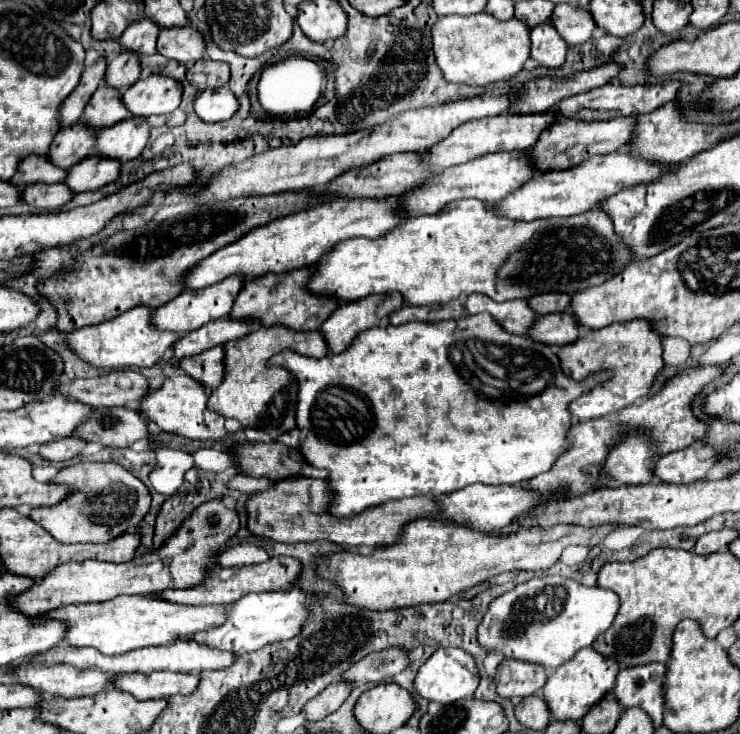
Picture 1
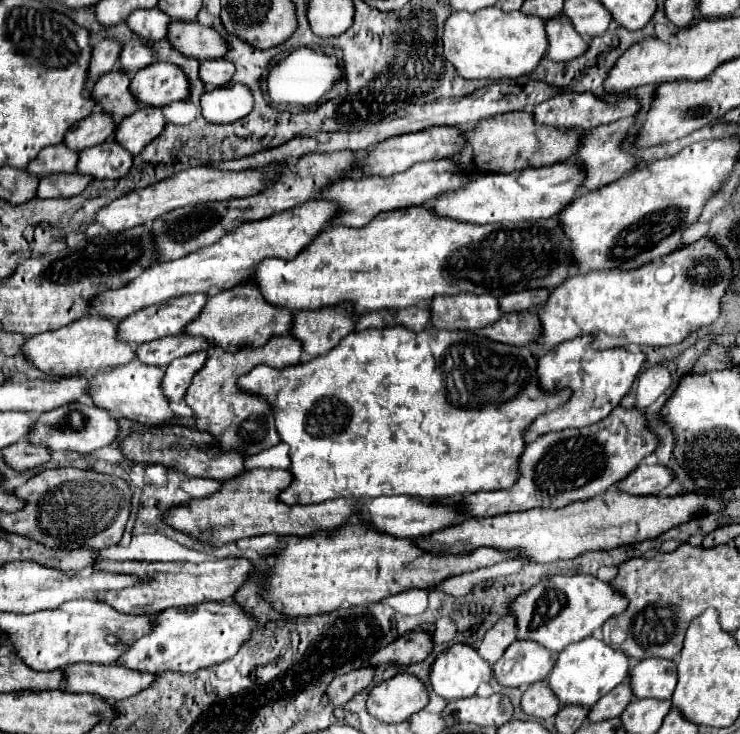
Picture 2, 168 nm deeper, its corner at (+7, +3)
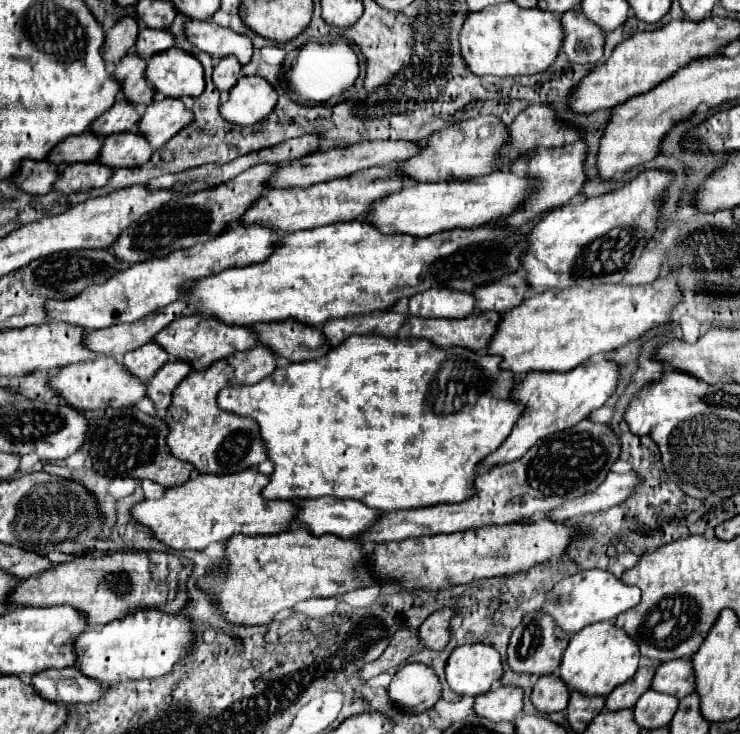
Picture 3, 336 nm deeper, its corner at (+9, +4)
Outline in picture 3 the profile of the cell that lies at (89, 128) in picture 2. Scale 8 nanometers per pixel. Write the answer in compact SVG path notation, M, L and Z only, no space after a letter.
M127 99L117 101L111 109L107 109L93 125L91 129L99 133L101 137L107 137L109 133L121 133L133 129L141 121L141 115L133 103Z

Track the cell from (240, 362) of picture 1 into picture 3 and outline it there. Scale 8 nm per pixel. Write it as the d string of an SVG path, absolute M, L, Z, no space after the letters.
M257 345L249 351L237 351L227 359L215 361L205 371L191 371L173 391L173 401L167 409L167 445L171 453L191 463L197 473L215 473L227 475L237 473L249 467L257 467L267 459L265 447L261 445L261 435L253 421L243 417L233 417L231 413L221 413L217 409L217 393L223 387L231 385L255 385L277 367L277 357L265 345Z

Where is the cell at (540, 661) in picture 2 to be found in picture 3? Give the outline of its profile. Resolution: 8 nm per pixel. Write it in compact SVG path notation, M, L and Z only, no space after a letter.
M531 611L513 629L511 643L507 649L507 663L517 673L531 673L531 675L553 673L553 671L557 671L557 667L561 663L561 657L563 657L563 651L565 651L569 639L571 639L571 635L561 631L555 625L551 615L547 615L543 611Z

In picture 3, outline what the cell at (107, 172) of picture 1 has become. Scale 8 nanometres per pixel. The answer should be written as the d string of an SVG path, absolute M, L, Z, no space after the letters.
M113 133L103 139L99 161L113 169L139 167L153 155L153 147L141 133Z

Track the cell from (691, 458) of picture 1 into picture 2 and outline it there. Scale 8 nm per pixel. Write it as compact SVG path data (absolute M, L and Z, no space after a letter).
M639 464L625 480L615 484L619 490L629 494L661 494L671 482L675 480L675 474L671 468L661 464Z

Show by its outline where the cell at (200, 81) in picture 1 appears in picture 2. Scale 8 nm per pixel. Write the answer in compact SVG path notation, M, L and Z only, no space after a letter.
M223 58L203 60L201 66L199 66L199 78L213 88L225 86L231 80L233 72L235 72L235 66L231 66L231 62L223 60Z

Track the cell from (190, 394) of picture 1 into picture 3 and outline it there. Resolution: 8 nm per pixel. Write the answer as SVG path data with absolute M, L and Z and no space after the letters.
M97 357L91 361L61 367L57 373L49 375L47 385L59 397L63 397L67 405L79 411L133 407L135 401L145 397L145 385L141 385L141 381L133 381L133 377L129 377L129 373L125 373L125 369L121 369L121 363L117 363L113 357Z

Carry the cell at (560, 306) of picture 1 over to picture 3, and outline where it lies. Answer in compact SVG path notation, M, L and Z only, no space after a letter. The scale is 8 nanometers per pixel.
M519 273L503 275L501 279L481 285L473 291L477 299L477 311L497 311L505 313L507 309L517 307L527 293L527 283Z

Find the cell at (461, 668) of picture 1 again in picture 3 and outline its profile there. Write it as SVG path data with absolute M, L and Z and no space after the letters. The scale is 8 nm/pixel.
M471 643L457 647L445 667L449 687L459 695L483 695L501 677L503 663L495 647Z

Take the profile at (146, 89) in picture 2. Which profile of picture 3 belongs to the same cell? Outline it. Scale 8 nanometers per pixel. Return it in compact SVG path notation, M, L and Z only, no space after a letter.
M177 47L149 59L147 79L167 97L197 97L205 89L201 61Z

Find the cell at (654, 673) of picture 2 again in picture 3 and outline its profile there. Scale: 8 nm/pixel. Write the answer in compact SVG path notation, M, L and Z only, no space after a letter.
M675 659L657 667L653 689L683 699L695 691L695 673L691 659Z

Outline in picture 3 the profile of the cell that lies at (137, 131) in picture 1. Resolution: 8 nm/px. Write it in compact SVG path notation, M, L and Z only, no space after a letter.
M157 97L139 121L139 131L149 137L149 143L159 149L173 135L185 129L193 121L193 111L185 107L181 99Z

